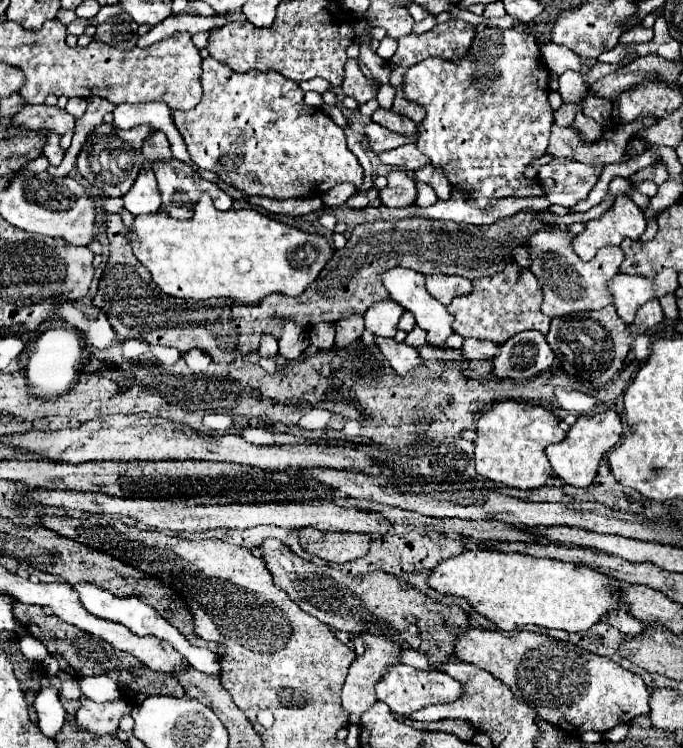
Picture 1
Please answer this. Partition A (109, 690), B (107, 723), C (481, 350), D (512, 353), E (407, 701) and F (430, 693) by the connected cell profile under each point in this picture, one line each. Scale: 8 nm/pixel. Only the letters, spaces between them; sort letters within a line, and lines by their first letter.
A
B
C
D
E F

